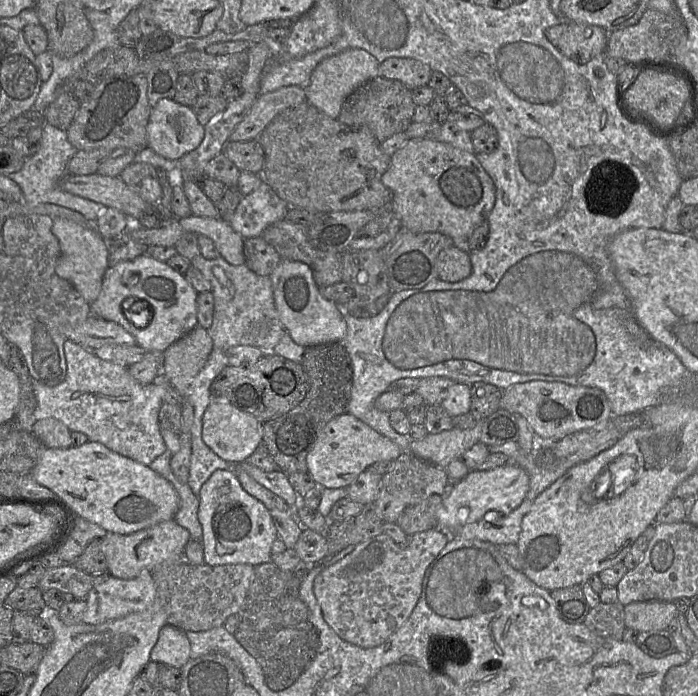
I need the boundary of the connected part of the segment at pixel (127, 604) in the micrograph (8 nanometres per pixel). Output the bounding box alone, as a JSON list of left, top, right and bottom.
[82,569,156,625]

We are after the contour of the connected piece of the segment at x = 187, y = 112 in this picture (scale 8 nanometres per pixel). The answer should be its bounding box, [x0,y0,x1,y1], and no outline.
[147,98,204,160]

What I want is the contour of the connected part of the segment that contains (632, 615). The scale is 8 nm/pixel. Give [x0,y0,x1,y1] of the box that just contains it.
[624,601,678,631]

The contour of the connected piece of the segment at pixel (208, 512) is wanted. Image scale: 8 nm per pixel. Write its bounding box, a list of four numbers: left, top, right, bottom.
[198,470,278,567]

